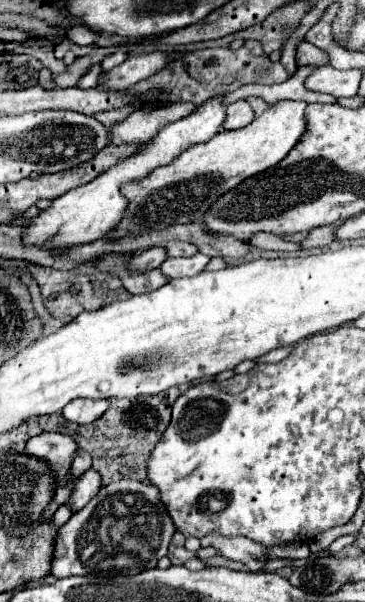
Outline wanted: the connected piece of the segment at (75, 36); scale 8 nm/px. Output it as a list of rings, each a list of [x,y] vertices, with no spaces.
[[[79,25],[67,30],[67,37],[75,44],[87,46],[92,44],[100,35],[88,30],[87,27]]]

